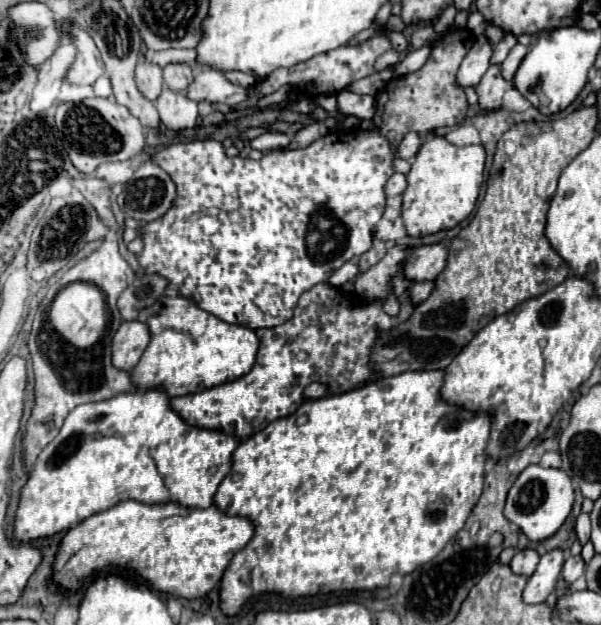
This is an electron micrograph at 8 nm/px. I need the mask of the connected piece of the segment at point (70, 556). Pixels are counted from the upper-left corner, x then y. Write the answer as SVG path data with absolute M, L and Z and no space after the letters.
M129 499L87 517L67 531L55 553L51 581L71 595L81 589L93 573L107 567L121 567L133 569L161 593L197 599L219 585L229 561L251 537L253 523L249 519L229 517L215 505L207 509L187 509L175 503L147 505Z

